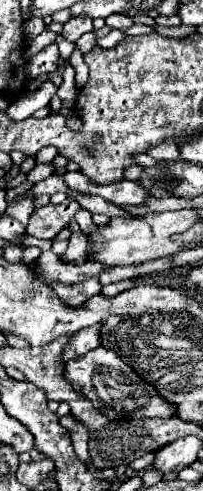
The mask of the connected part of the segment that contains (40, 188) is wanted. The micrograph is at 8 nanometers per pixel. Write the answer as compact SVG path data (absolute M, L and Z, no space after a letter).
M51 175L51 177L47 177L47 179L43 179L41 183L37 183L37 185L33 185L31 189L19 195L16 199L22 199L29 196L35 196L37 193L41 195L41 193L47 193L47 195L53 195L53 193L57 193L57 191L67 191L67 185L63 183L63 179L61 179L61 175Z

